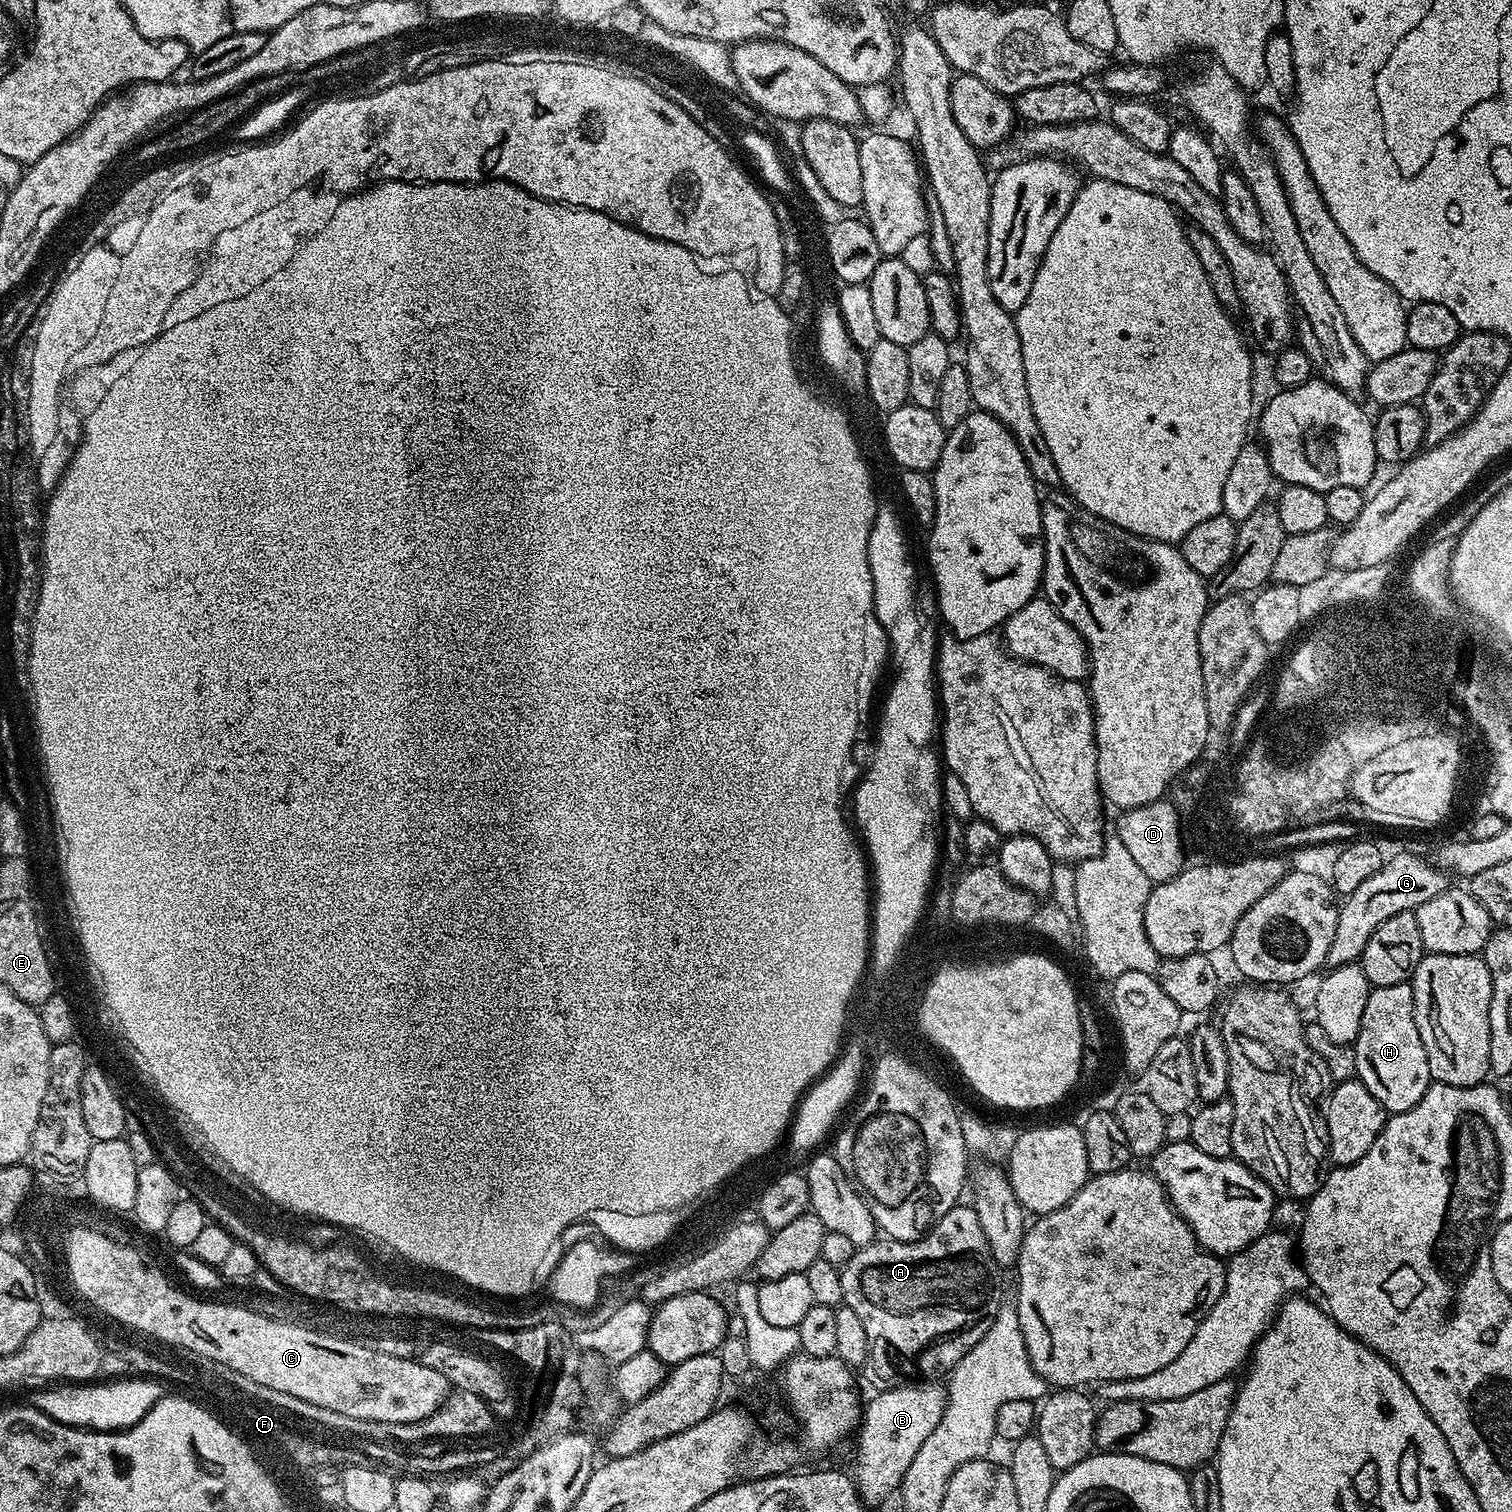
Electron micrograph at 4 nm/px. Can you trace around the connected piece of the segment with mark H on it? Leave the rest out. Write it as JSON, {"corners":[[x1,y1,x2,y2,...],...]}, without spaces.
{"corners":[[1411,983,1382,986,1369,991,1366,1010,1362,1010,1362,1026,1356,1035,1354,1047,1355,1079,1364,1084,1370,1094,1374,1094,1385,1113,1410,1110,1433,1083,1426,1046,1422,1046,1422,1034,1418,1034]]}

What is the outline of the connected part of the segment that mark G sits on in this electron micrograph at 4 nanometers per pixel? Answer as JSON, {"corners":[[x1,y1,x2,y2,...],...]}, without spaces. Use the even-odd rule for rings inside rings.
{"corners":[[1404,852,1387,861,1378,874,1370,874,1354,894,1343,897,1336,913,1336,929,1334,942,1328,951,1326,961,1329,969,1341,968,1347,964,1357,963,1360,955,1366,950,1366,942,1370,942,1370,934,1386,922,1386,918,1394,918,1394,914,1411,912,1422,902,1430,902,1438,894,1442,894,1450,887,1449,877,1443,868,1435,863,1423,860,1420,856,1411,856],[1448,879,1448,880,1447,880]]}

